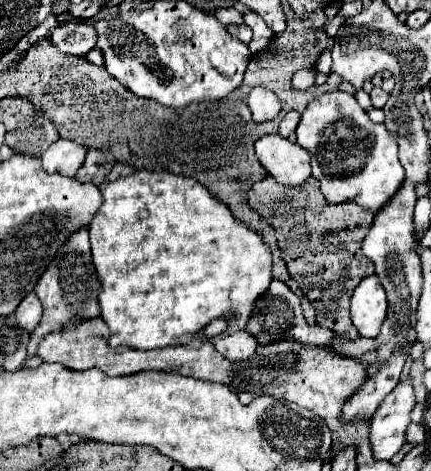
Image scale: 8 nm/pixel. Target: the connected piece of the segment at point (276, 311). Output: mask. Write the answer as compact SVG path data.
M272 281L270 289L256 301L256 307L252 311L252 317L246 325L246 331L258 339L260 345L270 345L276 341L292 341L292 343L300 343L300 345L326 345L334 335L330 333L330 329L322 329L322 341L316 341L316 333L312 331L312 327L306 323L306 319L300 315L300 309L290 309L290 303L284 303L284 295L292 293L284 283L280 281Z

